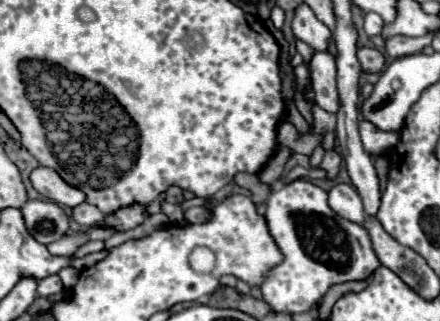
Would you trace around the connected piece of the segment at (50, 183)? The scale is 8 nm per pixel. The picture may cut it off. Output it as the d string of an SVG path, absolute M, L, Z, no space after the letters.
M38 166L36 170L32 170L30 174L30 182L34 186L34 190L46 198L50 198L56 204L64 204L64 206L78 206L86 200L86 196L78 190L68 186L56 170L50 170L46 166Z

